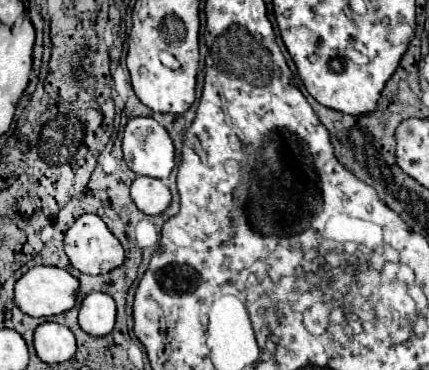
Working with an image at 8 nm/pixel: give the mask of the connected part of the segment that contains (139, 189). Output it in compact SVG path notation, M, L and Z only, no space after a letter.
M137 177L131 185L131 199L147 215L163 213L171 203L171 193L165 181L155 177Z

